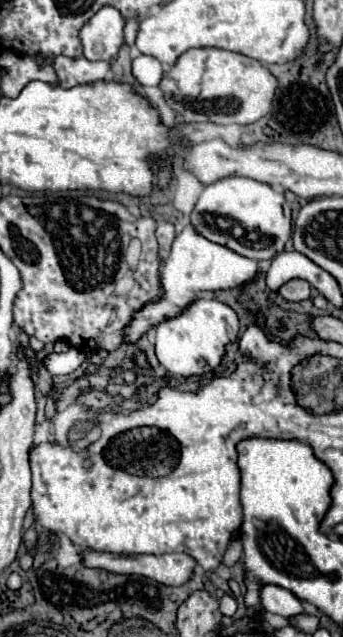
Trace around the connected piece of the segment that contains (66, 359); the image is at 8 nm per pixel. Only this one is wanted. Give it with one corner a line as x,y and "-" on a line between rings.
71,347
67,353
49,353
49,355
45,355
43,357
43,367
51,375
71,375
85,361
87,361
87,355
81,349

